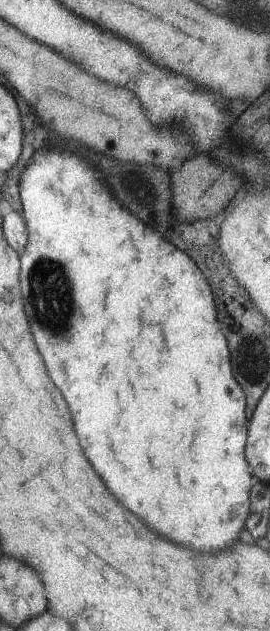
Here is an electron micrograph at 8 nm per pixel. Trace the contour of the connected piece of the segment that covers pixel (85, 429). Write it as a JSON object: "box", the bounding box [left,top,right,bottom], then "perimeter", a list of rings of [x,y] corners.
{"box":[18,148,253,552],"perimeter":[[[54,148],[36,150],[20,176],[18,188],[24,224],[28,228],[28,244],[24,248],[24,254],[20,256],[20,292],[24,314],[30,318],[30,332],[34,336],[38,352],[44,358],[48,376],[70,408],[72,424],[88,462],[102,478],[106,488],[132,514],[144,520],[148,528],[152,528],[166,540],[202,552],[222,550],[224,546],[232,544],[238,538],[238,532],[245,528],[249,511],[249,488],[253,478],[244,458],[247,437],[247,425],[244,426],[244,394],[230,372],[228,346],[224,336],[218,332],[216,310],[208,282],[184,252],[166,242],[156,230],[142,224],[134,214],[130,214],[110,196],[96,168],[70,152],[58,152]]]}

